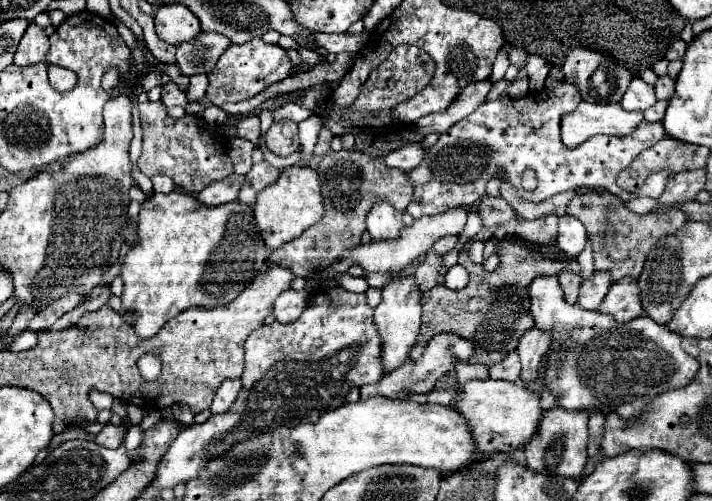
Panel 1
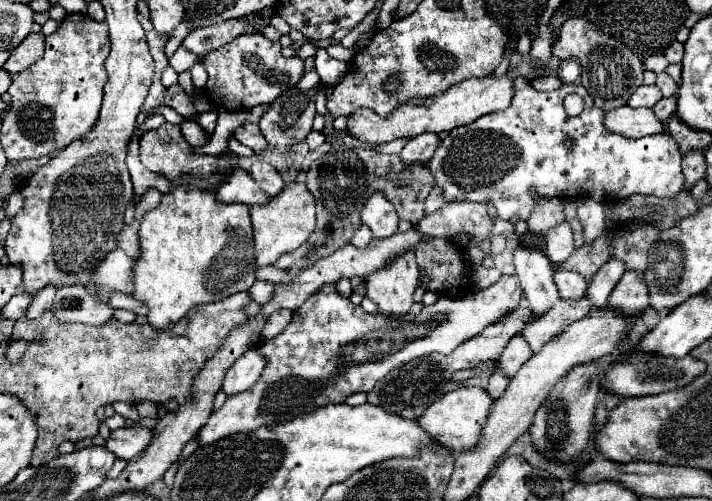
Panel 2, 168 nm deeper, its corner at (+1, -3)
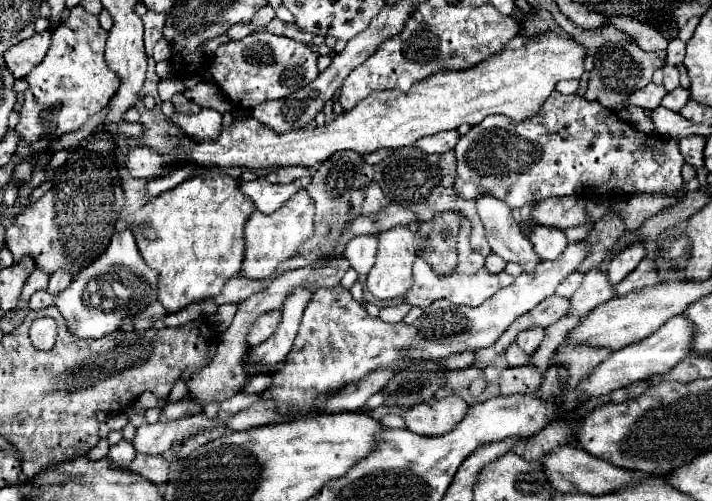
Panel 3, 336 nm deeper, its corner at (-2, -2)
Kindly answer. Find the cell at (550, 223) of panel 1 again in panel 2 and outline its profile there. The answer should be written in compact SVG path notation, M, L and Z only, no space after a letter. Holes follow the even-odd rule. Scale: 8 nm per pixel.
M559 198L539 200L537 208L533 210L533 214L527 220L529 232L531 234L541 234L541 236L545 236L547 230L557 226L559 222L563 222L563 206L561 206Z

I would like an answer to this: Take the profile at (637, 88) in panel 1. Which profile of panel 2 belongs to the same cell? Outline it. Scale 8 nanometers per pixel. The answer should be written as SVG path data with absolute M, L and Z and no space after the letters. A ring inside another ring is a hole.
M639 86L631 94L627 106L631 106L631 108L653 108L659 100L661 100L661 90L657 86Z

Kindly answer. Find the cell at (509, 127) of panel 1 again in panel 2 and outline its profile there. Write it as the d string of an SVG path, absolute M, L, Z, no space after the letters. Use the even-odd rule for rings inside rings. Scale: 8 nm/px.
M515 78L515 92L513 92L511 106L509 106L507 110L491 112L491 114L481 116L479 120L475 120L475 122L471 122L471 124L453 128L453 130L449 132L449 136L437 146L433 158L429 160L429 170L431 170L431 174L435 176L435 186L431 188L429 196L425 198L425 214L433 214L433 212L441 210L441 208L443 208L445 204L449 204L449 202L459 202L459 200L467 200L467 202L489 202L489 200L491 200L491 202L495 204L497 212L499 212L499 218L503 218L503 220L511 220L511 218L527 220L527 218L531 216L531 212L535 210L535 198L531 198L531 194L529 194L531 188L537 192L537 196L543 196L543 198L553 198L553 196L557 196L557 198L581 198L581 196L591 196L591 198L595 198L595 200L599 200L599 202L623 200L623 198L629 198L629 196L633 196L633 194L653 194L653 196L657 196L657 198L671 198L671 196L679 194L681 188L683 188L683 172L681 172L681 154L679 154L679 146L675 146L673 138L671 138L667 132L651 134L651 136L645 136L645 138L639 138L639 140L623 138L623 136L619 136L619 134L611 134L609 130L603 128L604 114L605 111L595 106L591 96L587 94L587 90L585 90L581 84L577 84L577 86L575 86L575 84L563 84L561 88L553 90L553 92L537 92L537 90L533 90L533 88L529 86L529 82L527 82L525 78ZM571 92L583 96L585 103L583 111L579 116L575 116L575 118L567 116L565 110L563 110L563 98L565 98L567 94L571 94ZM565 136L571 136L571 138L575 140L575 146L573 146L571 150L565 150L565 148L561 146L561 142L563 142Z

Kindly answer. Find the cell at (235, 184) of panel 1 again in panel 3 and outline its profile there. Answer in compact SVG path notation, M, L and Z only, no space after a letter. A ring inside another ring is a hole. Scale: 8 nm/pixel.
M310 177L298 179L294 183L268 183L266 179L254 179L250 183L242 181L240 189L254 201L258 211L268 215L280 209L296 191L304 189L308 183L310 183Z

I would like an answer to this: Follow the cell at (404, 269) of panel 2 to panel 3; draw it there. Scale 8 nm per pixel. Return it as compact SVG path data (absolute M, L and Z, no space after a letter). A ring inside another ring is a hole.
M392 229L378 237L378 253L368 273L368 291L378 299L394 299L412 285L412 263L416 259L414 233L410 229Z

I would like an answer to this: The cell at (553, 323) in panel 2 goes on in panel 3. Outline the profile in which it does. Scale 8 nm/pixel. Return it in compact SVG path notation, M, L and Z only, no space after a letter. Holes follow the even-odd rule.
M590 269L588 273L584 273L584 283L580 285L580 289L572 295L570 315L584 317L594 307L602 305L604 301L608 301L612 297L616 297L616 293L608 281L606 271L604 269Z

